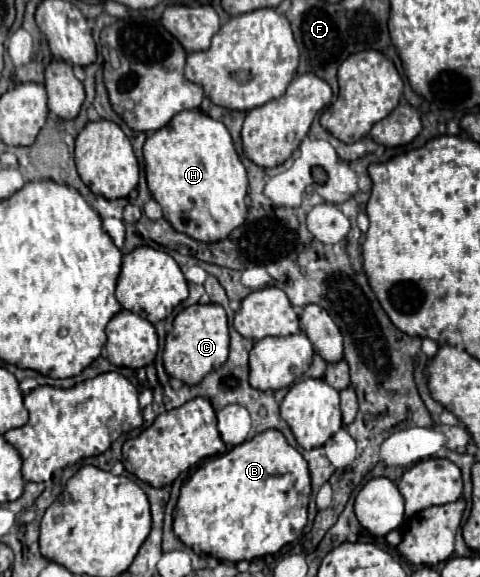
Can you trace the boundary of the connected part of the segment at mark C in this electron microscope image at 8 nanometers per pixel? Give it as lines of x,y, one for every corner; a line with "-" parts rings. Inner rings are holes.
194,304
184,308
174,318
174,328
166,336
164,344
164,368
172,378
184,384
198,384
206,372
220,368
228,358
228,320
220,304

